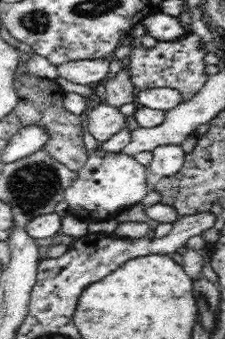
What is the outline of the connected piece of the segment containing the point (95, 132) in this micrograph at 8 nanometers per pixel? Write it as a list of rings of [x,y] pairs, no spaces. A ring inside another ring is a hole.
[[[101,101],[99,102],[99,106],[91,109],[91,111],[84,116],[84,119],[85,126],[87,127],[89,134],[92,136],[92,138],[95,138],[95,141],[97,141],[98,145],[110,140],[113,138],[113,135],[117,135],[119,131],[128,128],[127,118],[125,115],[121,114],[119,109],[116,107],[107,105]]]

